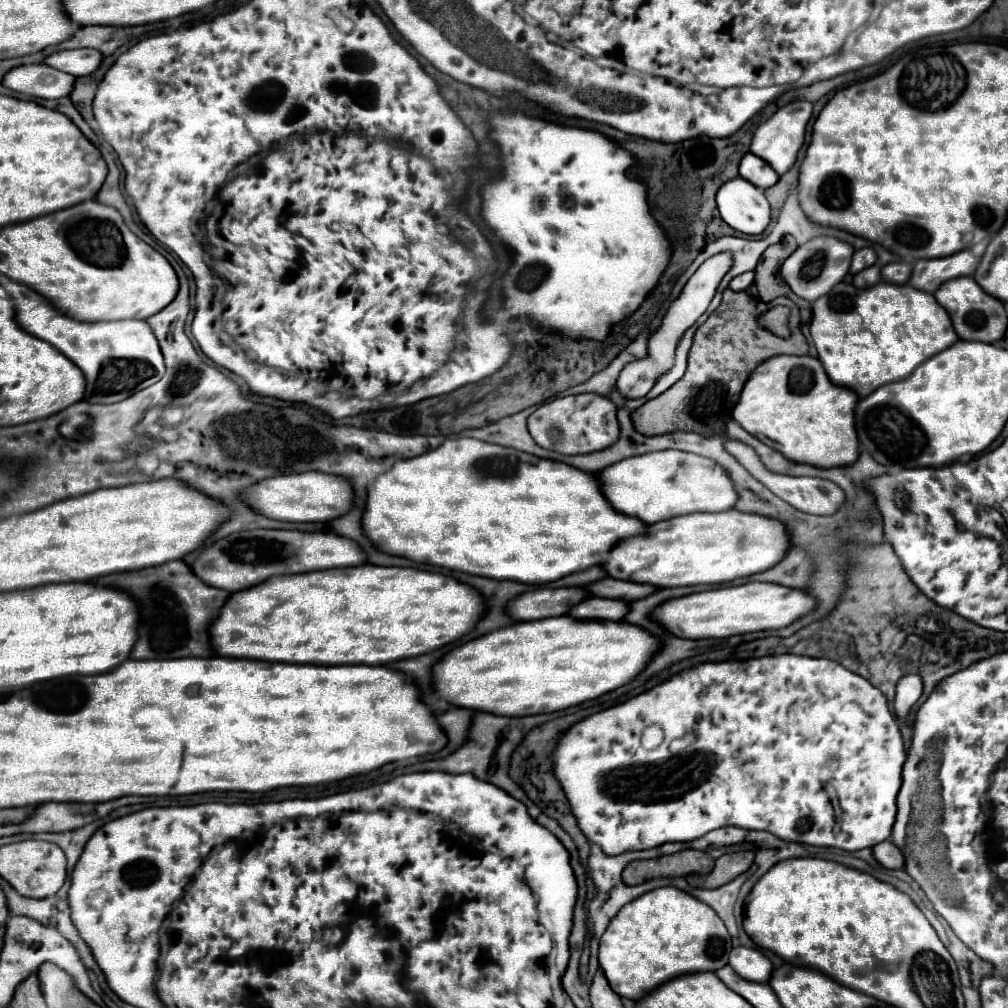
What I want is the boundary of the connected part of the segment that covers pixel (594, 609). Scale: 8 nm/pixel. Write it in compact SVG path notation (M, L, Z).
M591 596L583 600L579 606L575 606L575 610L571 610L569 616L579 620L623 620L627 612L629 604L625 600Z

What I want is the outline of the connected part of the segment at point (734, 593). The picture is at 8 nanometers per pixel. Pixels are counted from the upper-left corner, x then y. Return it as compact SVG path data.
M747 582L741 586L725 586L683 598L669 600L655 608L653 620L663 624L679 638L729 638L735 634L779 630L815 610L815 598L807 590L787 588L769 582Z

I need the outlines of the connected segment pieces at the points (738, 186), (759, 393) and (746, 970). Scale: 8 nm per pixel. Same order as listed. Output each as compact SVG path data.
M735 178L719 188L717 208L725 224L751 236L761 234L771 220L763 188L753 186L745 178Z
M775 356L767 362L761 362L749 376L747 384L741 390L739 402L733 408L733 420L737 420L749 434L763 440L771 448L783 452L789 460L807 462L823 468L853 464L859 456L859 440L855 434L855 406L859 398L853 390L833 384L819 358L811 356Z
M737 946L731 950L729 964L741 978L747 978L753 982L769 982L771 970L773 970L771 960L763 952L759 952L757 948L745 948L745 946Z

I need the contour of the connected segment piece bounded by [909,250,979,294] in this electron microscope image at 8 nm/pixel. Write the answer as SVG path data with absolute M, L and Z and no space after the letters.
M961 250L959 254L951 254L947 258L931 258L931 260L919 260L913 266L913 274L909 278L909 284L917 290L933 294L943 282L959 276L971 276L975 272L975 266L979 264L979 258L971 254L971 250Z

